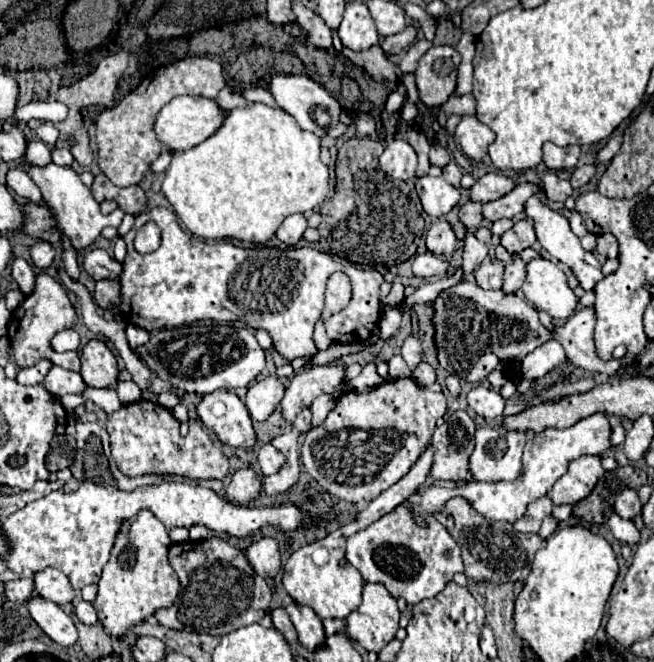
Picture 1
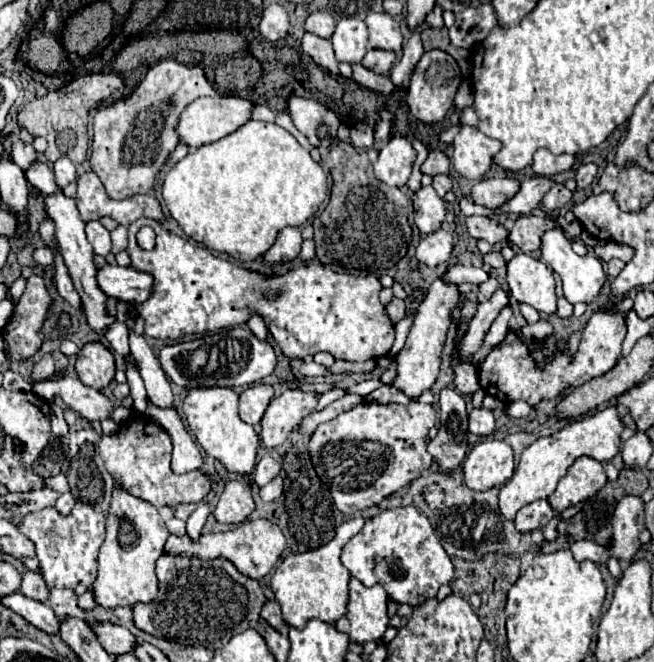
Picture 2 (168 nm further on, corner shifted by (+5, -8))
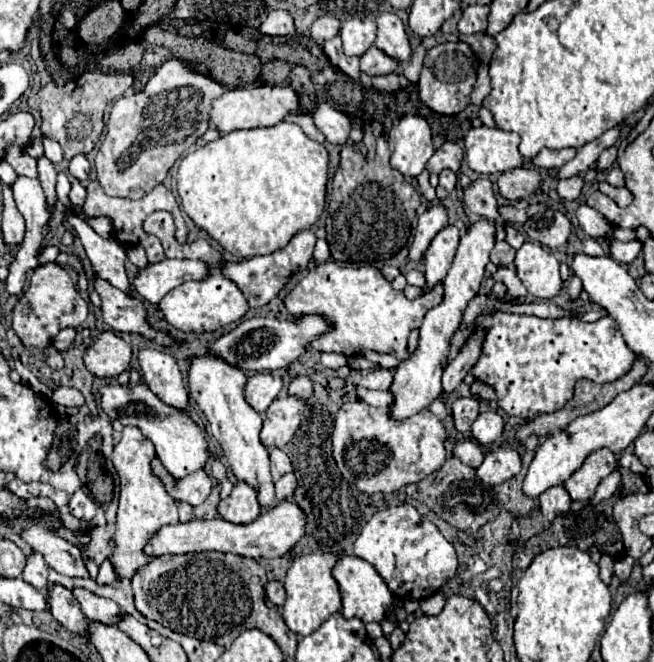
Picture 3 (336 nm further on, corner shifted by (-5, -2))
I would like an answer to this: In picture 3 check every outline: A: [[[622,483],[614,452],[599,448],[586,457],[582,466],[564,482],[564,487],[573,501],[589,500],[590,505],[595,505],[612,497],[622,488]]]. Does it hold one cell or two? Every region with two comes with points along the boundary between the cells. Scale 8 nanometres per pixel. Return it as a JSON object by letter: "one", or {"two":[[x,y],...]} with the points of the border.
{"A":{"two":[[619,467],[616,467],[598,484],[589,499]]}}

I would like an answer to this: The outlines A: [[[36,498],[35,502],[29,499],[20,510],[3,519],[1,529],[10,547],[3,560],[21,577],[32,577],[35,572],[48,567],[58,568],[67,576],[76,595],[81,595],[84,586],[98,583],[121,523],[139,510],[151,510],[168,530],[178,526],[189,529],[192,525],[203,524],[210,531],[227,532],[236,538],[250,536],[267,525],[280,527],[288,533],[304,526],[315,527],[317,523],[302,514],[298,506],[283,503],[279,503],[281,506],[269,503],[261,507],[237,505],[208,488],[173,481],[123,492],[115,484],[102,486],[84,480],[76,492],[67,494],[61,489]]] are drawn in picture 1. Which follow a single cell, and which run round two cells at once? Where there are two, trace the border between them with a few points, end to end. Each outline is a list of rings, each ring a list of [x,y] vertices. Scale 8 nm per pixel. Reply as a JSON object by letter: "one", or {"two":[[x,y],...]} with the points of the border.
{"A":"one"}

